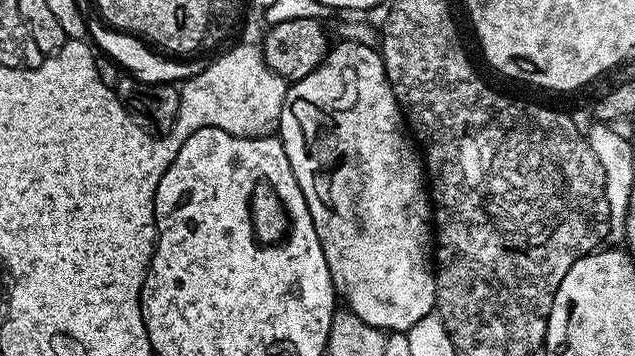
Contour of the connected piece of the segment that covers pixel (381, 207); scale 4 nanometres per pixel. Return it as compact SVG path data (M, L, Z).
M342 40L335 43L326 53L326 58L322 61L321 66L312 70L312 74L308 74L303 80L295 80L287 87L276 132L280 137L281 148L288 154L292 174L296 174L296 182L308 202L308 210L312 214L316 234L322 243L324 258L328 262L328 270L334 283L335 293L341 299L343 296L347 300L343 301L348 305L350 311L355 312L360 318L364 318L364 322L368 322L368 326L380 328L387 334L409 332L412 326L416 326L416 322L420 322L420 318L431 315L436 308L434 298L436 294L436 286L434 285L436 268L432 263L431 244L432 197L428 191L427 177L424 175L424 161L419 149L415 147L408 135L402 110L398 107L398 99L394 97L394 91L386 77L386 67L382 61L381 51L374 46L357 44L356 41Z

